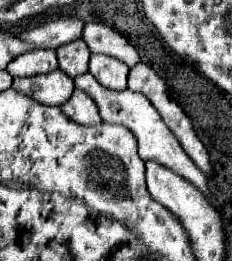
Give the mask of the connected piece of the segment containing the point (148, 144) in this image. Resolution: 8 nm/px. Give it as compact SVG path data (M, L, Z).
M85 72L85 74L81 74L81 76L75 76L73 80L75 80L75 86L77 86L77 88L85 90L85 92L95 100L103 122L121 124L121 126L129 128L129 130L135 134L137 144L139 144L139 156L141 156L143 160L153 158L153 160L161 162L163 166L171 168L171 170L177 172L179 176L183 176L183 178L187 178L189 182L197 184L197 188L199 188L205 196L209 196L205 174L203 174L203 172L193 164L193 160L183 152L183 148L179 146L179 142L177 142L177 138L173 136L173 132L165 126L165 122L161 120L159 112L151 106L151 102L149 102L143 94L131 92L131 90L107 90L107 88L101 86L89 72Z

